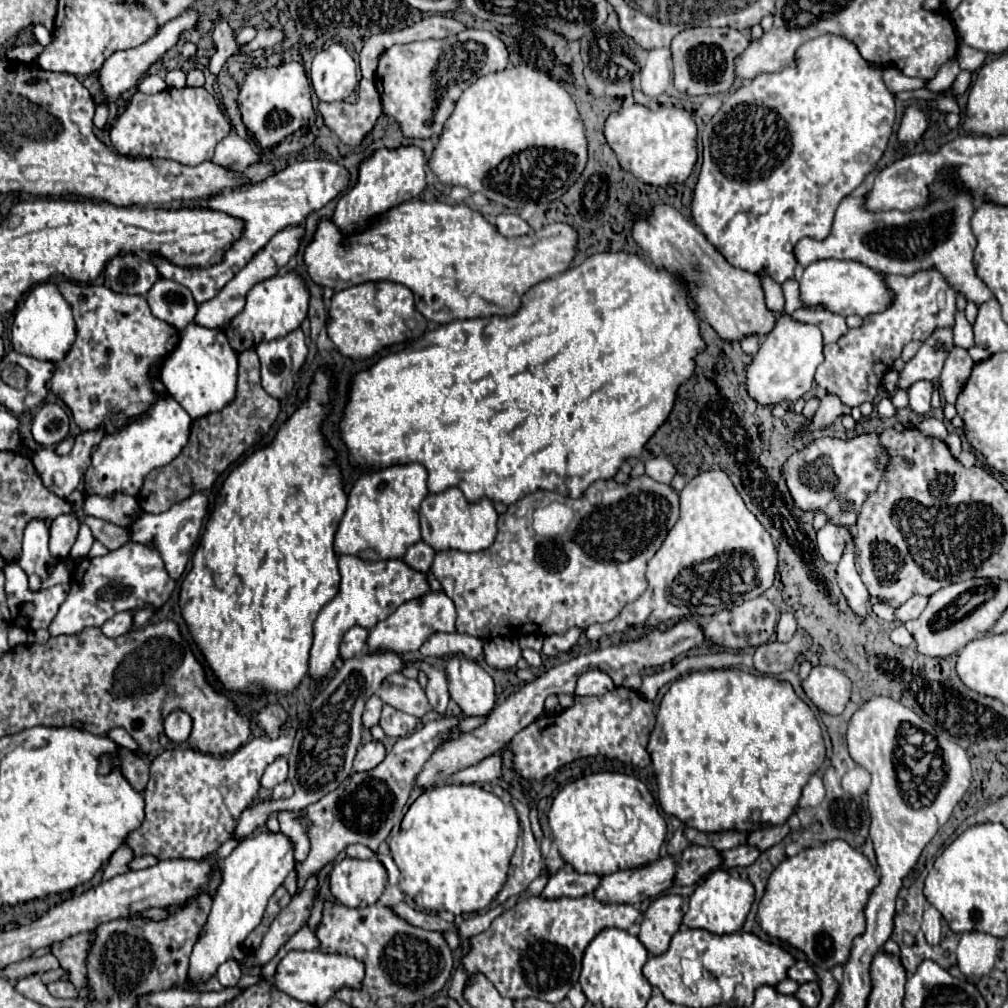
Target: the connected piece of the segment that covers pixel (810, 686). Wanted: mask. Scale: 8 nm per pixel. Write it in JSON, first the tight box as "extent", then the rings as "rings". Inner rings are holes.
{"extent":[802,665,852,715],"rings":[[[818,665],[812,667],[810,675],[802,681],[802,689],[820,711],[840,715],[844,705],[850,701],[852,681],[834,667]]]}

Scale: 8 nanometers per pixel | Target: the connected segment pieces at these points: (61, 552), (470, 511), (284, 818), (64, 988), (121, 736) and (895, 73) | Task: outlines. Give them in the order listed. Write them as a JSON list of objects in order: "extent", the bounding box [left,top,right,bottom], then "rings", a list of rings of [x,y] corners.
[{"extent":[50,515,80,561],"rings":[[[58,515],[50,523],[50,553],[58,561],[68,559],[68,553],[78,535],[78,527],[80,527],[80,523],[72,515]]]},{"extent":[420,487,498,551],"rings":[[[450,487],[444,493],[428,495],[422,501],[422,509],[420,509],[422,541],[430,545],[434,551],[446,551],[446,549],[482,551],[490,547],[496,539],[496,519],[498,513],[494,511],[488,499],[482,499],[478,503],[468,503],[458,487]]]},{"extent":[276,811,310,861],"rings":[[[276,811],[278,823],[280,823],[280,831],[294,841],[294,859],[302,861],[306,859],[306,851],[310,851],[310,841],[308,835],[302,827],[302,821],[298,817],[296,811]]]},{"extent":[48,981,78,999],"rings":[[[54,981],[48,985],[48,991],[52,997],[60,997],[60,999],[74,999],[78,995],[78,991],[70,981]]]},{"extent":[108,729,138,751],"rings":[[[116,729],[116,731],[110,731],[110,735],[108,735],[114,743],[118,743],[118,745],[122,745],[122,747],[126,747],[126,749],[132,749],[132,751],[138,751],[138,745],[130,739],[130,735],[126,733],[126,731],[122,731],[122,729]]]},{"extent":[882,69,924,93],"rings":[[[884,69],[884,71],[882,71],[882,79],[884,79],[884,85],[886,85],[892,93],[924,87],[924,81],[922,81],[922,79],[906,77],[906,75],[904,75],[902,71],[898,71],[898,69]]]}]

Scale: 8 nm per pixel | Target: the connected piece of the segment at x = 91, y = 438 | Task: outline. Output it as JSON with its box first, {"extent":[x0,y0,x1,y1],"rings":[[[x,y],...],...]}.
{"extent":[32,427,106,499],"rings":[[[104,427],[78,433],[72,451],[64,457],[58,457],[50,447],[36,451],[32,455],[32,463],[42,483],[58,497],[66,499],[76,489],[82,475],[90,467],[90,457],[98,449],[98,443],[104,439],[104,435],[106,435]]]}

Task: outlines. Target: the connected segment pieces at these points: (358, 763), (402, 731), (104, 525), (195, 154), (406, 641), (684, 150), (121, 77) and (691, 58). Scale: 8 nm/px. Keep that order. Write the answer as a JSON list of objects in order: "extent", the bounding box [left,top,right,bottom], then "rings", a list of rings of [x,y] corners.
[{"extent":[354,741,386,771],"rings":[[[368,741],[362,745],[362,749],[358,749],[356,759],[354,759],[354,771],[370,771],[374,769],[378,763],[382,763],[382,759],[386,757],[386,747],[382,741]]]},{"extent":[380,705,418,737],"rings":[[[384,705],[382,709],[382,717],[380,717],[380,727],[384,729],[384,733],[388,737],[402,737],[402,735],[410,735],[410,731],[416,729],[416,723],[418,719],[404,713],[404,711],[398,711],[390,705]]]},{"extent":[84,515,128,549],"rings":[[[84,515],[86,525],[90,527],[92,535],[96,541],[100,541],[106,549],[114,549],[114,547],[122,547],[122,543],[126,543],[128,539],[128,531],[122,527],[116,527],[104,519],[92,517],[92,515]]]},{"extent":[110,87,230,165],"rings":[[[168,87],[156,95],[134,93],[124,113],[110,127],[112,147],[128,157],[162,157],[182,165],[210,161],[214,147],[230,133],[230,121],[204,87]]]},{"extent":[368,591,456,653],"rings":[[[428,591],[412,601],[402,603],[388,619],[370,629],[368,635],[368,651],[388,649],[394,653],[410,653],[418,651],[434,633],[454,633],[456,627],[456,609],[452,599],[444,591]]]},{"extent":[604,105,698,187],"rings":[[[632,105],[610,113],[604,123],[604,137],[616,153],[620,167],[642,183],[654,187],[684,183],[698,157],[696,123],[688,111],[678,107],[660,105],[658,109],[648,109],[642,105]]]},{"extent":[100,9,198,103],"rings":[[[188,9],[188,11],[184,11],[182,15],[178,15],[176,19],[168,21],[164,27],[160,27],[154,37],[150,37],[146,43],[142,43],[142,47],[134,47],[134,49],[128,49],[128,51],[118,51],[118,53],[114,53],[110,59],[106,59],[106,63],[104,63],[102,69],[100,69],[100,83],[102,83],[104,93],[108,95],[108,103],[112,103],[120,93],[124,93],[124,91],[128,91],[130,87],[134,87],[134,85],[138,83],[138,79],[148,71],[148,67],[150,67],[152,63],[156,63],[166,51],[170,51],[170,49],[178,43],[180,35],[182,35],[186,29],[196,27],[196,23],[198,23],[196,11]]]},{"extent":[670,27,750,95],"rings":[[[694,27],[680,31],[670,45],[674,63],[674,87],[686,95],[718,95],[728,93],[736,81],[734,59],[750,45],[750,39],[736,29]]]}]

